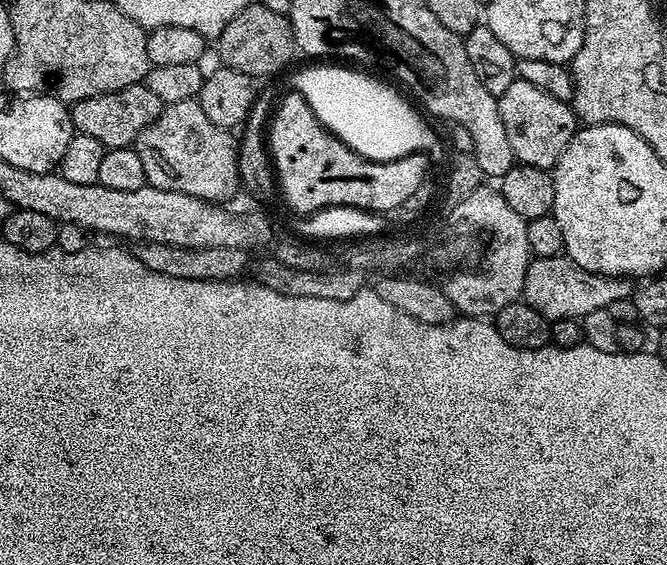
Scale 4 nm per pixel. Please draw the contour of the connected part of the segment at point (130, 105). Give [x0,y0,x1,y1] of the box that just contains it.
[70,82,162,149]

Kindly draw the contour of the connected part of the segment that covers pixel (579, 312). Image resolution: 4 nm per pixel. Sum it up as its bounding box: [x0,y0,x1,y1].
[522,255,634,322]

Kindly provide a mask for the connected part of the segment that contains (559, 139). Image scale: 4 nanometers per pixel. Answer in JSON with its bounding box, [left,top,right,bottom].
[498,78,578,169]

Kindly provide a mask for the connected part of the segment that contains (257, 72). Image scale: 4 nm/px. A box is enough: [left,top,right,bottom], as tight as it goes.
[214,2,294,78]

